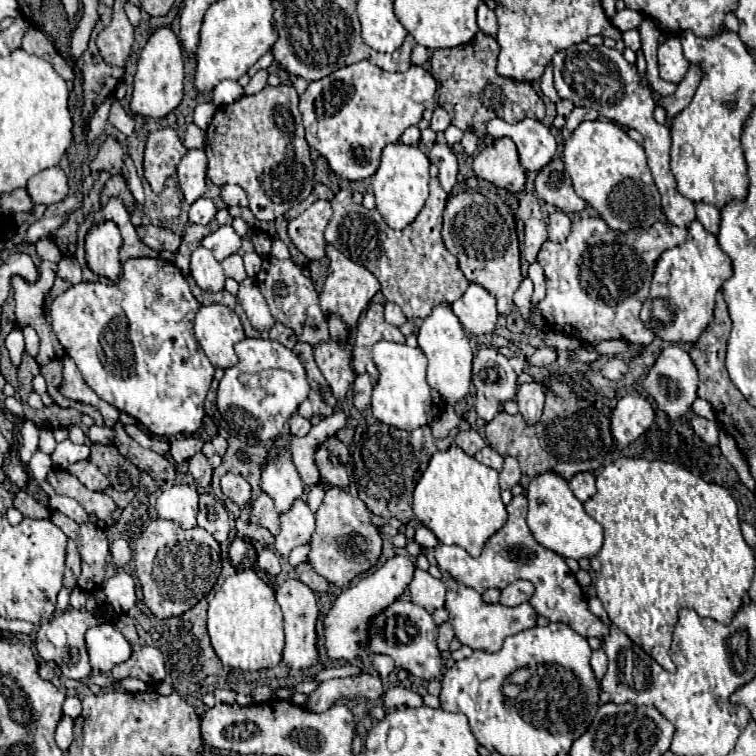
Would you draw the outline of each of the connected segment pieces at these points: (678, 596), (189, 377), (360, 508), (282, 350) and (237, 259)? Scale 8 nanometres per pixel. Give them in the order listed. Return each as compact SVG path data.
M621 457L597 475L597 493L583 505L585 511L605 529L603 547L591 557L589 569L597 597L609 619L665 671L673 673L675 663L669 657L669 645L677 623L677 611L687 607L695 609L701 617L729 623L751 585L755 555L741 535L737 503L721 485L709 483L679 465L649 461L645 457Z
M161 257L125 261L119 283L77 283L59 295L49 309L53 331L65 353L77 363L85 383L109 405L135 417L153 435L193 435L205 415L205 395L215 367L209 363L193 335L193 319L201 303L193 297L181 271Z
M329 487L325 499L317 511L317 529L311 539L309 563L333 585L347 585L353 577L365 573L377 563L381 555L381 535L371 523L371 511L367 505L353 497L349 491L339 487Z
M245 337L235 345L235 353L239 363L225 371L217 389L217 407L233 431L271 441L285 429L299 403L307 399L305 367L291 349L263 337Z
M231 255L231 257L223 259L223 261L221 261L221 267L223 267L223 271L225 271L227 277L231 277L231 279L235 279L235 281L239 281L239 283L247 277L241 255Z

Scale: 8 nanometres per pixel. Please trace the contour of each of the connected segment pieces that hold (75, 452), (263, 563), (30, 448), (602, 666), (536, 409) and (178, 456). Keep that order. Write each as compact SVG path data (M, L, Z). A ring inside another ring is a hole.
M65 439L65 441L57 443L57 447L55 447L51 459L53 459L53 465L55 465L55 467L65 467L65 469L67 469L69 465L73 465L73 463L77 463L77 461L89 459L89 445L87 445L87 443L77 445L77 443Z
M265 547L265 549L259 551L259 555L257 555L257 565L259 565L263 571L267 571L269 575L277 575L277 573L281 571L281 567L279 567L279 555L277 555L275 549L271 549L271 547Z
M23 421L21 427L21 447L19 447L19 459L27 465L33 453L37 451L39 443L39 427L33 421Z
M603 649L593 651L591 667L593 667L593 671L595 671L595 677L597 677L597 679L601 679L601 677L605 675L605 671L607 671L607 655L605 655L605 651L603 651Z
M537 381L531 383L523 383L519 385L517 391L517 405L519 405L519 413L523 415L523 419L533 425L541 419L543 413L543 403L545 403L545 393L543 393L543 385Z
M183 437L183 439L173 439L171 441L171 457L177 463L185 463L187 459L191 459L195 453L199 453L203 447L201 439L195 437Z

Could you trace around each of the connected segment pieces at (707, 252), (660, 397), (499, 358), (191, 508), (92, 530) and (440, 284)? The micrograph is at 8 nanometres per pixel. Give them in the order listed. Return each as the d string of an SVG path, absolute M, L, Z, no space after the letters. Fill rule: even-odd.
M699 221L689 225L689 235L683 245L677 245L671 251L661 253L653 271L653 283L649 299L643 303L641 321L655 331L657 337L671 341L671 343L695 343L701 331L713 321L713 307L715 295L721 285L733 275L733 261L723 249L713 233L707 233ZM655 297L663 297L673 307L673 323L653 323L651 319L651 301Z
M679 345L665 347L661 351L659 359L655 361L651 373L645 379L645 389L647 389L647 395L655 401L655 405L659 409L663 409L671 419L681 417L697 397L697 369L695 369L695 363L691 361L689 353L685 349L681 349Z
M483 347L473 359L473 383L475 383L475 411L483 421L493 421L501 411L501 399L511 397L511 387L517 387L517 359L501 355L495 347Z
M173 485L165 489L155 503L157 515L161 519L173 519L185 529L197 525L195 521L197 507L199 507L199 493L191 485Z
M59 511L51 513L51 521L79 547L81 567L83 567L79 577L79 587L83 591L95 591L97 587L101 587L105 577L103 565L105 565L105 557L109 555L109 541L105 533L93 523L79 525Z
M431 179L429 191L431 191L429 199L427 199L425 207L421 209L421 213L415 217L415 221L411 225L407 225L405 229L395 231L383 221L383 217L377 209L365 209L363 205L357 205L353 201L353 193L343 189L331 201L333 203L333 217L325 229L325 239L333 247L337 247L343 255L347 255L351 261L367 267L379 279L381 293L385 295L385 299L399 305L403 309L403 313L407 315L407 319L425 319L437 303L447 301L451 305L469 287L469 281L465 279L465 275L457 267L457 261L453 259L453 255L449 255L449 251L445 251L445 245L441 243L441 211L445 207L447 193L441 189L437 179Z

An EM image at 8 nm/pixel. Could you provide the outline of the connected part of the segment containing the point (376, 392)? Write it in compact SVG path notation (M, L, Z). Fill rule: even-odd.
M381 341L373 345L373 361L377 363L377 369L379 369L379 381L373 389L373 399L371 399L373 415L381 423L387 423L405 431L431 425L433 419L443 409L443 399L433 387L429 387L425 379L427 357L423 355L423 351L419 347L411 349L409 345Z

